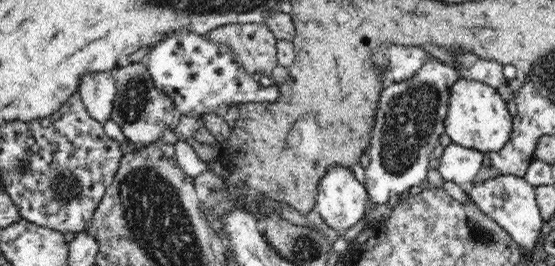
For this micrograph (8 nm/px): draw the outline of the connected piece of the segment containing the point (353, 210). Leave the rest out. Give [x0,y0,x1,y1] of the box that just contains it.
[314,167,368,234]

